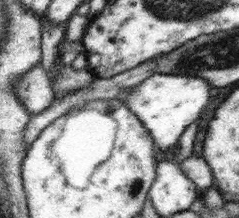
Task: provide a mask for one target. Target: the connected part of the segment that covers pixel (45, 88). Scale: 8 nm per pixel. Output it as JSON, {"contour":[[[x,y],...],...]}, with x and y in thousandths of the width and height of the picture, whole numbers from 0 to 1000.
{"contour":[[[180,289],[134,317],[126,335],[109,335],[67,381],[67,422],[113,500],[142,528],[197,509],[201,486],[234,459],[222,372],[197,344]]]}

